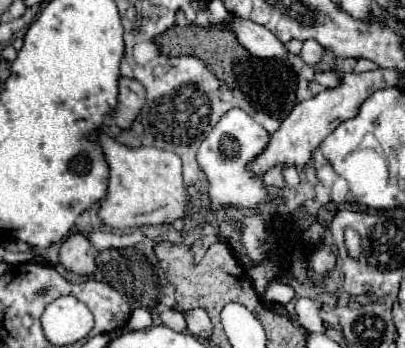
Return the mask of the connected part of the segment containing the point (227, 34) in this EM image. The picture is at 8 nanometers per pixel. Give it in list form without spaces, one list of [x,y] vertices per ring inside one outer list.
[[[190,24],[186,28],[174,26],[166,34],[158,36],[156,42],[160,44],[160,52],[164,56],[194,56],[200,58],[222,82],[226,82],[230,88],[238,88],[244,92],[250,104],[258,112],[266,112],[270,116],[284,118],[294,106],[296,106],[296,74],[290,68],[288,62],[270,58],[254,58],[236,38],[236,34],[226,26],[210,26],[202,28],[196,24]]]

